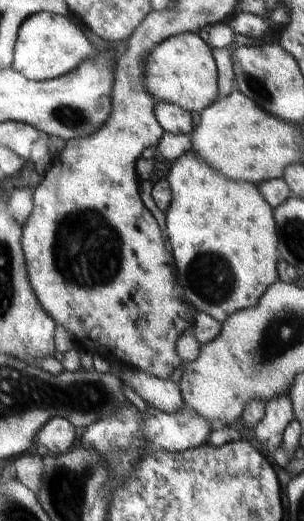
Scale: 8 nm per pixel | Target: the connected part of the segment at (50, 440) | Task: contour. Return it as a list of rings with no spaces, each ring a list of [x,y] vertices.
[[[51,417],[36,434],[37,443],[43,444],[51,456],[71,451],[79,437],[78,428],[63,417]]]

